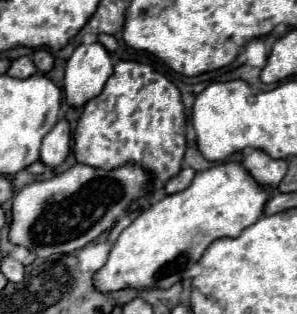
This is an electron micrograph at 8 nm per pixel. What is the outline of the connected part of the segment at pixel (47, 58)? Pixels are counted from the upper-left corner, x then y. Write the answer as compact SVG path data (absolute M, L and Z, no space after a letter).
M37 50L37 52L33 54L33 62L35 62L37 70L43 72L43 74L53 68L53 56L51 56L51 52L47 52L47 50Z

